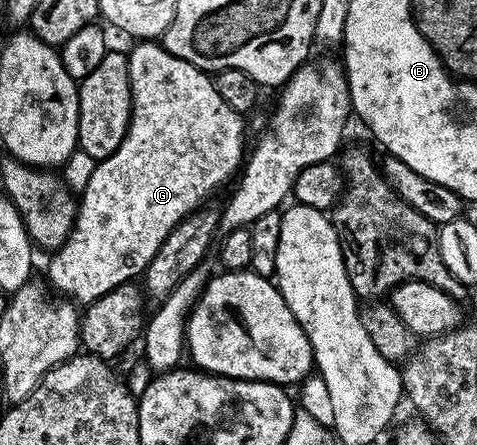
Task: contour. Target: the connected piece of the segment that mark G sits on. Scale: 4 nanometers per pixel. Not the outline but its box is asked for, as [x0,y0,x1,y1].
[46,40,247,304]

